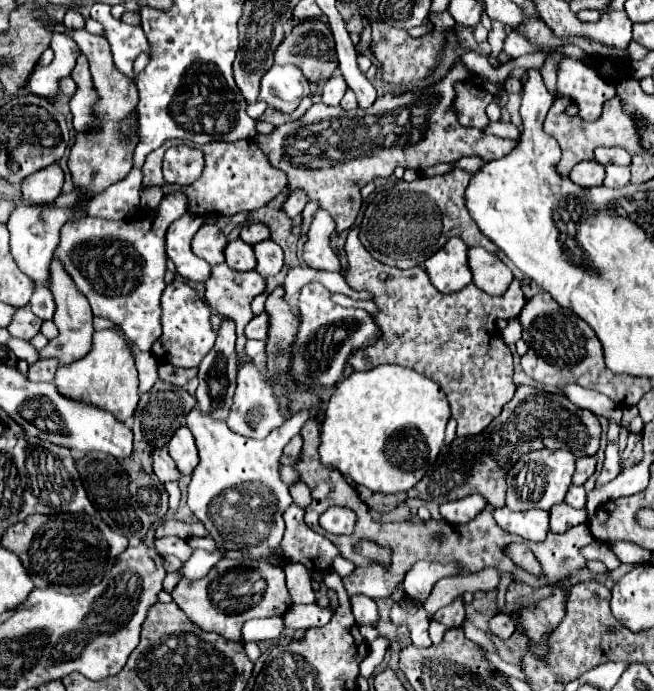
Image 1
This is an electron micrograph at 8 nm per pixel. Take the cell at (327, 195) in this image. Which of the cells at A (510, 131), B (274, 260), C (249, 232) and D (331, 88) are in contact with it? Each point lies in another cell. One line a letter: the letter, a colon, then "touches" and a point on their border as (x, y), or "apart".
A: touches (499, 136)
B: apart
C: apart
D: touches (329, 105)

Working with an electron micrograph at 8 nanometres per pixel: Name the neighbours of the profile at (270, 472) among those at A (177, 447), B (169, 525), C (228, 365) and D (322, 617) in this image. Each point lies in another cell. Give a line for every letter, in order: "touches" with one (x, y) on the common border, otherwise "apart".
A: touches (196, 447)
B: touches (204, 526)
C: touches (209, 414)
D: touches (304, 604)

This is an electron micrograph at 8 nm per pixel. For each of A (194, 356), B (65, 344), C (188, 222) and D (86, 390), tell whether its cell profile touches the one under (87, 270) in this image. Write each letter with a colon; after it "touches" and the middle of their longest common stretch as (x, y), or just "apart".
A: touches (159, 318)
B: touches (78, 290)
C: touches (166, 231)
D: touches (121, 333)

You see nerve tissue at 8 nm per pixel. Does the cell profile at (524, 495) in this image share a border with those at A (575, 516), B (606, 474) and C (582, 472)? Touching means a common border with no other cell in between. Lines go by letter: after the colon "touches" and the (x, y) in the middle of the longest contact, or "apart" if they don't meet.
A: touches (555, 504)
B: apart
C: touches (574, 470)

